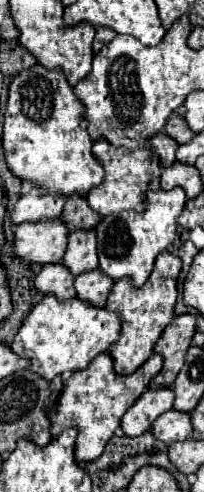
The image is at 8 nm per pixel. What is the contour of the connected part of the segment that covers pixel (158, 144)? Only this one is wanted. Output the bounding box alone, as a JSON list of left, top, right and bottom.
[149,132,177,166]

